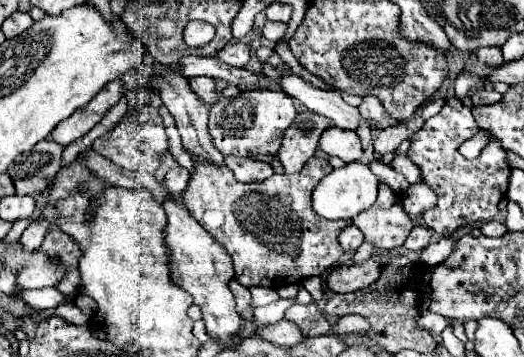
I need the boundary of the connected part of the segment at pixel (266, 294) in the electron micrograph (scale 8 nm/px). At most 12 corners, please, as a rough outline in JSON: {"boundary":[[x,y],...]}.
{"boundary":[[251,287],[251,306],[265,306],[280,298],[271,287]]}

